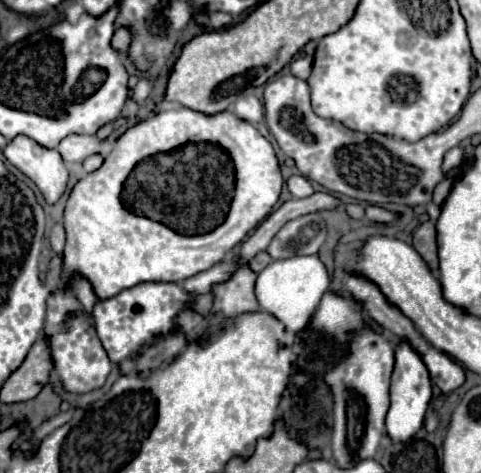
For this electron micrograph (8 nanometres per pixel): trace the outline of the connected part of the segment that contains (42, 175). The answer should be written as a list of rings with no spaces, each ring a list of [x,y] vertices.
[[[17,135],[5,145],[3,155],[41,189],[47,203],[55,203],[65,191],[69,173],[55,149],[41,147],[33,139]]]

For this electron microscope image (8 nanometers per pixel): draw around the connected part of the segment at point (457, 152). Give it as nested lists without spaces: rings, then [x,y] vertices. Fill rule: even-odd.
[[[453,147],[451,151],[447,151],[447,155],[443,159],[443,173],[451,173],[451,169],[461,167],[461,163],[463,163],[463,149]]]

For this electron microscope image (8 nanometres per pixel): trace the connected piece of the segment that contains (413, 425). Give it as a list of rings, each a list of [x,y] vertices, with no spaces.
[[[401,341],[395,351],[395,371],[391,377],[391,405],[385,417],[387,435],[393,443],[405,443],[421,429],[425,413],[429,409],[429,401],[431,401],[431,381],[427,367],[421,361],[421,357],[409,347],[409,343]]]

